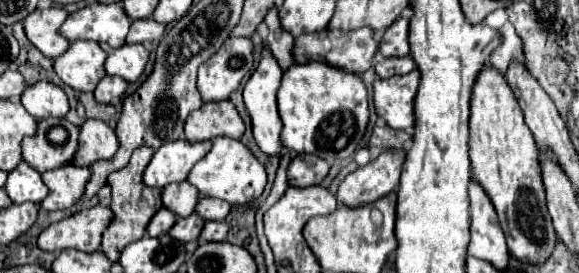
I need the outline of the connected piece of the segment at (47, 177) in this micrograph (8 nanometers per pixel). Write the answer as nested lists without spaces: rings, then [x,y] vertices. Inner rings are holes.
[[[70,163],[42,173],[44,185],[50,189],[50,193],[48,193],[48,199],[40,203],[40,207],[48,211],[58,211],[58,209],[68,209],[76,205],[84,195],[90,175],[92,173],[88,167],[74,167]]]

